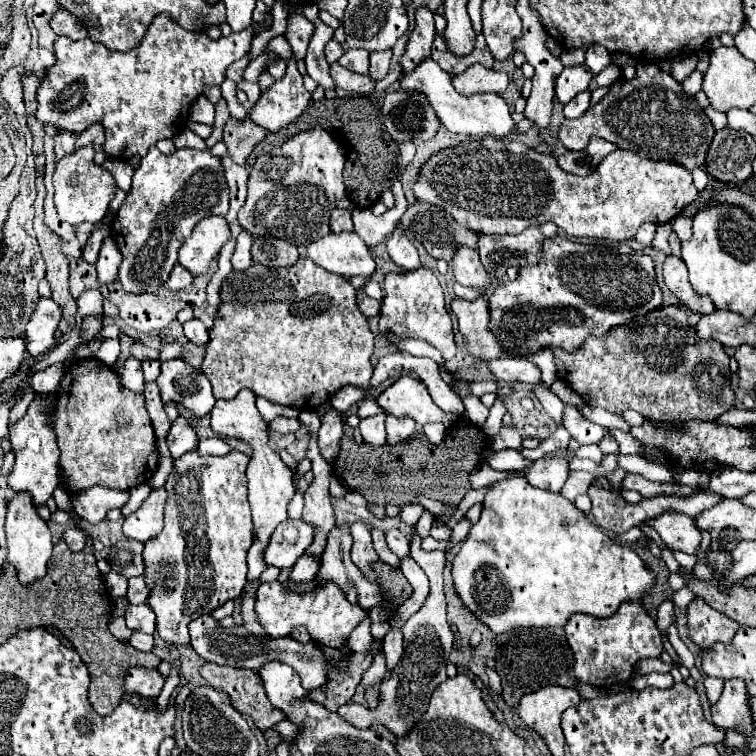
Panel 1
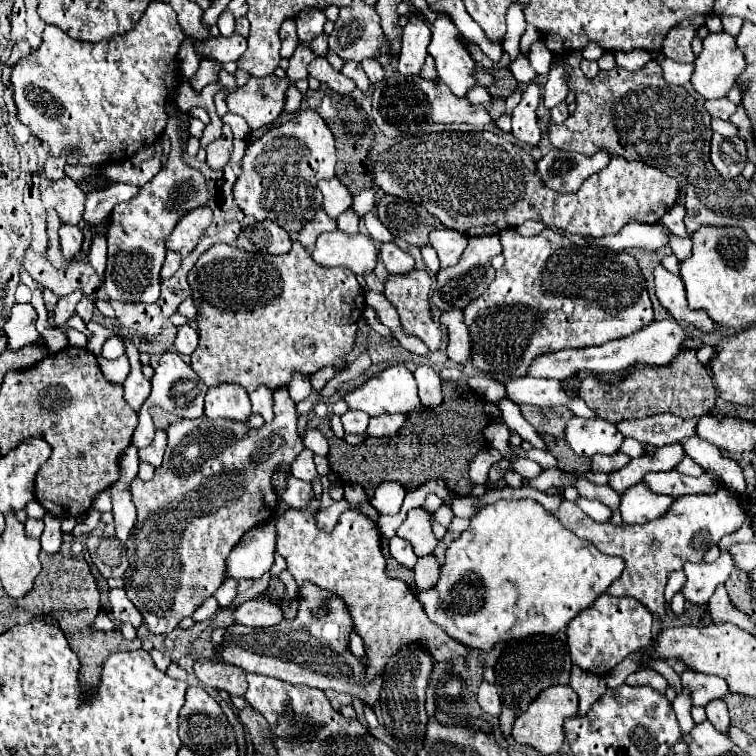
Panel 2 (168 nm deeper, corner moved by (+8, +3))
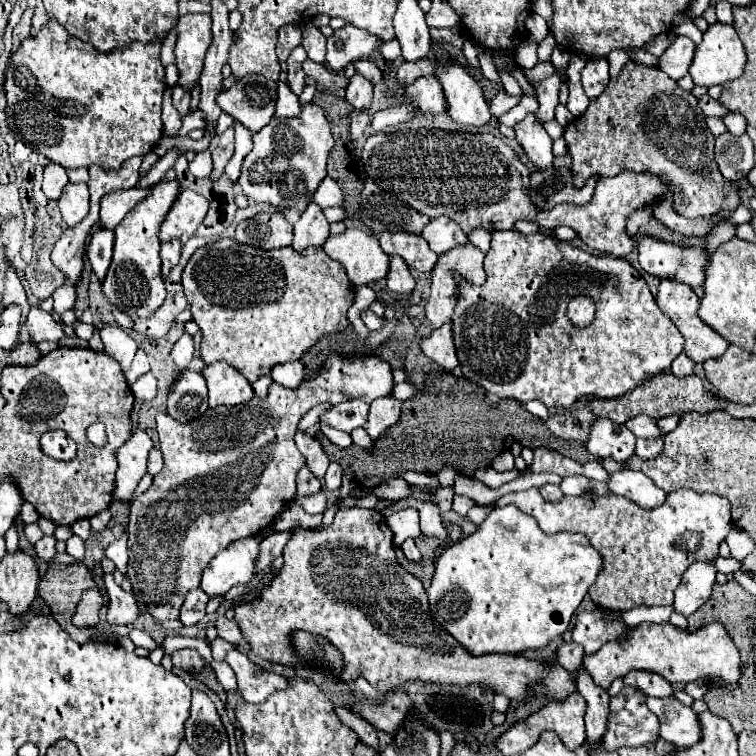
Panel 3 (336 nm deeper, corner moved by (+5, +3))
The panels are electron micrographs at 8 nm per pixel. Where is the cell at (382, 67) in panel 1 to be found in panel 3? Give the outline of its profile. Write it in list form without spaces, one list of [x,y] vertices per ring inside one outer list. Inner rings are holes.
[[[358,59],[354,63],[354,67],[356,67],[356,73],[362,73],[372,85],[376,85],[376,83],[382,81],[382,71],[376,67],[376,63],[372,63],[368,59]]]

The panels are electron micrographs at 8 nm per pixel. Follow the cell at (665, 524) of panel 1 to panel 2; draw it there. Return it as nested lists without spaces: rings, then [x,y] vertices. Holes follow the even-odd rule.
[[[643,483],[629,487],[621,495],[621,517],[625,523],[647,523],[663,517],[673,503],[673,497],[655,495]]]

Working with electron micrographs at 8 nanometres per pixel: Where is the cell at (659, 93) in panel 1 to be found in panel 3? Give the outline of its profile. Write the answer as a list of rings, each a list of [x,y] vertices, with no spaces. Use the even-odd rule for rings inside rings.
[[[628,61],[620,73],[620,77],[612,77],[606,91],[590,101],[588,109],[570,121],[564,131],[564,139],[568,143],[568,153],[572,155],[572,185],[582,189],[590,177],[612,177],[622,169],[632,169],[638,173],[652,173],[662,179],[662,183],[672,191],[674,211],[682,217],[708,217],[718,211],[734,211],[740,205],[738,191],[730,181],[726,181],[716,167],[714,161],[714,135],[706,127],[706,115],[698,107],[698,99],[680,89],[676,81],[672,81],[662,69],[648,67],[642,63]]]

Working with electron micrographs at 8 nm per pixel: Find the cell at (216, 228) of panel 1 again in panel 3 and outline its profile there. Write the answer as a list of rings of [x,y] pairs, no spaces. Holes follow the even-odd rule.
[[[180,189],[166,219],[160,223],[160,241],[170,241],[170,237],[192,237],[204,221],[206,209],[208,205],[202,195],[192,189]]]

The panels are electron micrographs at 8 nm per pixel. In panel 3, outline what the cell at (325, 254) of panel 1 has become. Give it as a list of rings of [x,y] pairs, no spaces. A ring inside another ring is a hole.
[[[346,229],[342,235],[330,235],[324,251],[338,261],[354,287],[370,285],[388,275],[390,257],[378,245],[378,237],[360,229]]]

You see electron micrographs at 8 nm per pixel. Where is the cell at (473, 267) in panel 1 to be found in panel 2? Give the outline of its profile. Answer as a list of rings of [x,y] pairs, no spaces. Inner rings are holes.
[[[435,229],[429,235],[431,247],[437,251],[441,267],[453,267],[459,263],[463,249],[467,245],[467,237],[453,229]]]

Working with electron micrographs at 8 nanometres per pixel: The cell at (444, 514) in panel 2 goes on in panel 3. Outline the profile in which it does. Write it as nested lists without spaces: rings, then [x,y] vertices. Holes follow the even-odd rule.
[[[454,495],[454,505],[452,505],[452,509],[454,509],[460,517],[464,517],[464,515],[474,507],[474,505],[476,505],[474,499],[464,497],[464,495]]]

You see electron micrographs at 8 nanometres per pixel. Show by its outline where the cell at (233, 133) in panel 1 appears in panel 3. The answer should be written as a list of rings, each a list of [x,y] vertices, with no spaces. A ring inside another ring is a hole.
[[[228,127],[222,135],[216,135],[212,141],[210,141],[210,153],[212,153],[212,161],[214,161],[214,169],[212,169],[212,175],[210,179],[212,181],[218,181],[224,173],[224,167],[226,163],[232,159],[234,155],[234,127]]]

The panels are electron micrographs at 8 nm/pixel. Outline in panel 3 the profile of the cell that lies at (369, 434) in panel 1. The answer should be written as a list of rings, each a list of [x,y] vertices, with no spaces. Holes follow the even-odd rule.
[[[352,399],[352,401],[332,405],[328,411],[324,411],[320,415],[320,425],[352,431],[356,427],[364,427],[366,417],[368,417],[368,403],[364,403],[362,399]]]

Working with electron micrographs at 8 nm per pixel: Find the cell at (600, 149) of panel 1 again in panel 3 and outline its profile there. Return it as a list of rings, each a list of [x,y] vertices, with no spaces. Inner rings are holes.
[[[554,167],[546,173],[532,173],[530,175],[530,201],[536,209],[552,209],[560,203],[584,205],[592,199],[596,187],[596,179],[592,177],[584,189],[570,189],[570,169],[568,167]]]

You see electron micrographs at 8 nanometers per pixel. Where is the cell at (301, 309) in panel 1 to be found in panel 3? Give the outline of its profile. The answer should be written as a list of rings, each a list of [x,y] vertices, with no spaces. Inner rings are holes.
[[[220,239],[216,243],[210,243],[210,245],[204,245],[200,247],[188,261],[188,265],[184,267],[184,273],[182,273],[182,287],[184,287],[184,295],[190,303],[190,311],[192,311],[192,321],[200,327],[202,331],[202,343],[200,343],[200,355],[202,355],[202,361],[204,365],[210,365],[210,363],[216,363],[216,361],[226,361],[230,365],[234,365],[234,369],[238,369],[250,383],[254,383],[258,377],[262,375],[270,375],[272,367],[278,365],[278,363],[288,363],[288,361],[300,361],[300,357],[324,335],[330,335],[330,333],[338,333],[340,329],[344,329],[348,325],[348,309],[350,305],[354,303],[354,289],[346,277],[346,273],[342,271],[342,265],[338,265],[338,261],[330,259],[322,247],[310,247],[310,249],[304,249],[302,253],[294,251],[292,247],[282,247],[282,249],[272,249],[272,251],[266,251],[266,249],[256,249],[256,247],[248,247],[248,245],[240,245],[236,243],[234,239]]]

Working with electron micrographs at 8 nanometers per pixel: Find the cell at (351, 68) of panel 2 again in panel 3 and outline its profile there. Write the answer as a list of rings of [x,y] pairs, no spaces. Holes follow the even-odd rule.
[[[354,75],[350,79],[350,85],[346,87],[346,99],[350,105],[354,105],[358,111],[364,111],[370,107],[372,101],[372,83],[364,79],[362,75]]]

